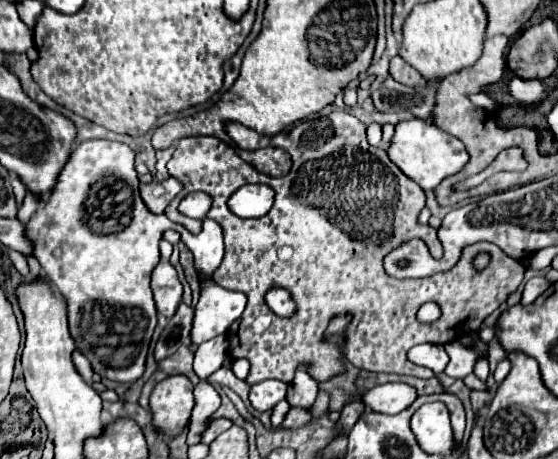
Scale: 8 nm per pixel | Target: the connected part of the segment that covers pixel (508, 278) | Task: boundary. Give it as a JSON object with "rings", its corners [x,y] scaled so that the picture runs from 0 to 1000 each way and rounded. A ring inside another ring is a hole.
{"rings":[[[636,255],[554,259],[554,264],[529,272],[518,285],[504,285],[489,294],[486,307],[504,307],[500,320],[514,325],[514,333],[525,346],[522,373],[500,390],[461,377],[446,355],[439,355],[421,333],[418,320],[403,316],[396,303],[380,296],[346,296],[321,307],[306,351],[299,355],[303,381],[328,399],[324,420],[308,434],[296,455],[294,464],[305,479],[324,488],[339,503],[358,503],[360,484],[323,466],[319,447],[342,416],[367,416],[382,434],[382,447],[371,473],[389,481],[400,499],[403,560],[400,560],[396,582],[378,599],[378,608],[403,630],[432,634],[443,643],[443,669],[428,695],[425,725],[421,725],[425,747],[414,747],[410,769],[414,769],[414,782],[439,778],[450,791],[450,808],[443,826],[446,839],[461,839],[475,826],[500,826],[507,834],[522,834],[525,813],[532,808],[536,795],[550,795],[550,813],[565,817],[568,830],[586,830],[597,817],[611,813],[615,800],[611,800],[608,765],[593,765],[593,756],[579,752],[575,743],[590,708],[590,695],[611,682],[629,682],[633,691],[629,704],[622,708],[618,773],[622,773],[622,786],[629,786],[636,800],[654,804],[654,808],[722,813],[722,817],[762,821],[762,826],[776,821],[772,804],[737,791],[729,782],[729,765],[751,747],[805,747],[812,739],[823,739],[833,730],[833,708],[841,725],[858,721],[862,699],[876,682],[884,682],[909,651],[909,643],[919,638],[927,621],[934,617],[941,582],[930,569],[909,560],[891,534],[871,525],[833,538],[824,566],[810,586],[783,595],[765,608],[704,608],[690,595],[686,560],[729,521],[740,521],[740,516],[758,521],[776,560],[790,560],[794,542],[783,521],[783,499],[747,486],[747,468],[762,451],[762,420],[733,386],[726,386],[719,368],[711,368],[711,359],[697,351],[686,325],[665,320],[658,312],[654,272],[643,259]],[[590,386],[615,399],[611,425],[600,425],[597,412],[582,412],[579,394]],[[435,399],[478,399],[486,412],[493,412],[493,442],[478,468],[464,477],[432,477],[410,460],[407,438]],[[504,538],[522,538],[525,560],[514,569],[504,569],[496,556],[496,542]],[[862,547],[880,551],[876,586],[848,590],[846,562]],[[493,625],[507,625],[518,638],[525,638],[525,656],[532,673],[525,691],[500,691],[478,669],[475,638]],[[765,656],[780,656],[790,669],[794,686],[780,704],[758,708],[758,704],[747,704],[744,682],[754,669],[754,660],[765,660]],[[464,686],[486,686],[489,699],[471,725],[453,725],[450,708]]]}

